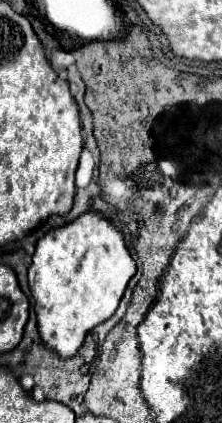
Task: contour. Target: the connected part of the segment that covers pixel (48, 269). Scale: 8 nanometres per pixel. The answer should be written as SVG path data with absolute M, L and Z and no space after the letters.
M95 211L83 213L39 239L27 277L45 347L59 357L73 357L81 349L85 335L115 313L135 271L137 267L123 235Z

